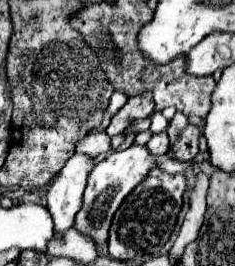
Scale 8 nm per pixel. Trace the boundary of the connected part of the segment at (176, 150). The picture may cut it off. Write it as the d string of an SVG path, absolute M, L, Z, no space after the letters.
M189 124L183 132L179 132L179 140L169 146L171 158L179 162L191 162L199 152L199 140L201 140L201 130Z

